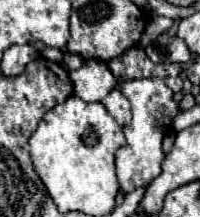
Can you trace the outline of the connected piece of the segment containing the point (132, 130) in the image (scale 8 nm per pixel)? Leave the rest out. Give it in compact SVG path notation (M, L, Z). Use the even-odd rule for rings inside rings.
M132 79L122 81L120 91L132 103L132 121L124 127L124 135L128 145L116 151L116 175L120 183L120 193L130 193L138 187L148 185L162 171L160 163L164 159L162 139L164 133L172 129L172 119L180 113L178 103L172 99L172 89L164 83L164 79Z

